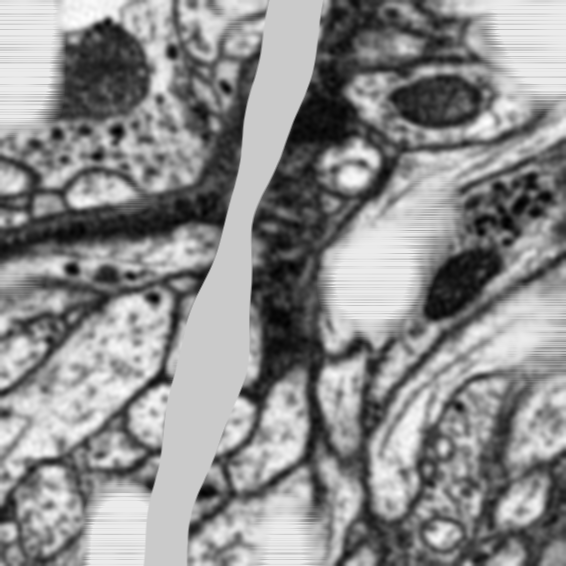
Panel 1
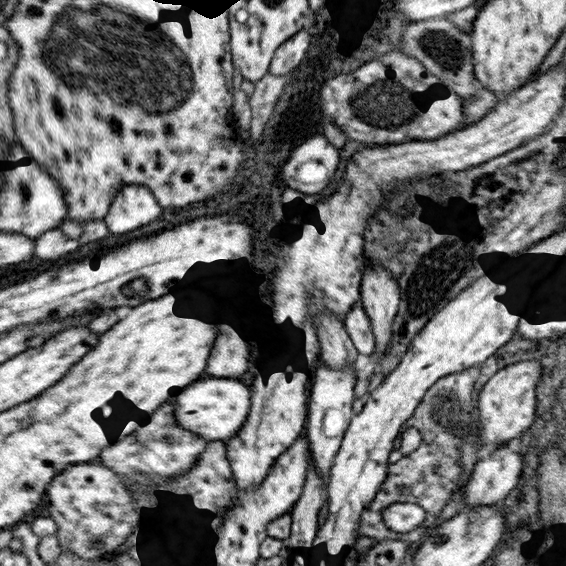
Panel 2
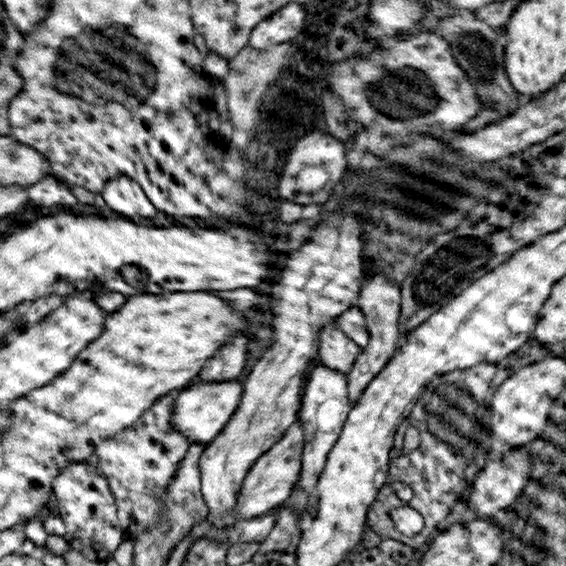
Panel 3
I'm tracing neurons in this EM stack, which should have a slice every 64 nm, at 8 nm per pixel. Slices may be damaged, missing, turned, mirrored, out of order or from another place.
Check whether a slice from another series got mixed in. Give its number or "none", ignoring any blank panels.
none

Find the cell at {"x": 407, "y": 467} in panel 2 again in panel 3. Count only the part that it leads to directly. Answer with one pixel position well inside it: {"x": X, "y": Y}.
{"x": 454, "y": 418}

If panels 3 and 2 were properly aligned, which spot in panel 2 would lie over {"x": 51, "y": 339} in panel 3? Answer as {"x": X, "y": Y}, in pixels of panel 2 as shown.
{"x": 48, "y": 358}

